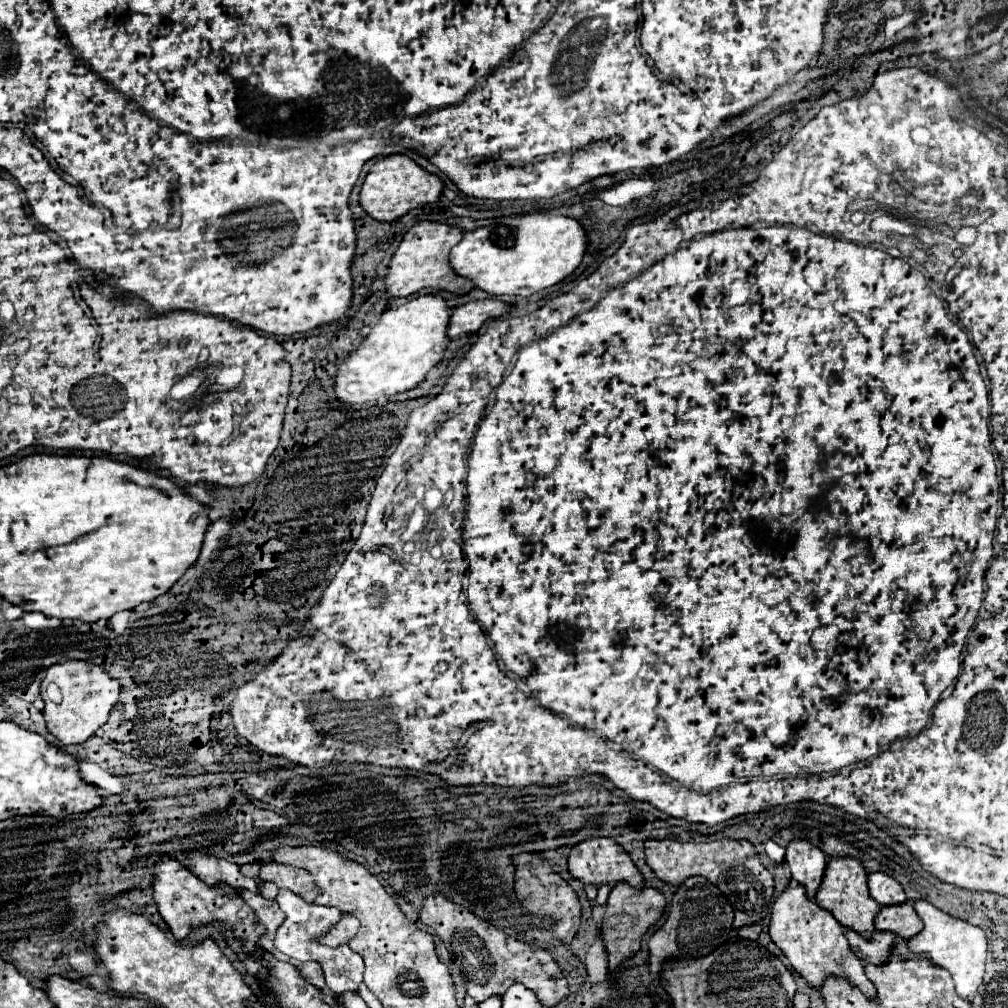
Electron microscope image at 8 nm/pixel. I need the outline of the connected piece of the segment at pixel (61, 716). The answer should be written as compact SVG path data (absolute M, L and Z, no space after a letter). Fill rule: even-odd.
M64 658L58 664L52 664L46 668L42 684L40 684L40 696L44 700L44 720L48 730L62 742L62 744L82 744L86 742L106 720L112 710L112 706L118 702L120 684L116 678L112 678L104 666L92 664L88 660L70 660ZM50 686L56 686L60 692L60 702L54 702L50 698Z

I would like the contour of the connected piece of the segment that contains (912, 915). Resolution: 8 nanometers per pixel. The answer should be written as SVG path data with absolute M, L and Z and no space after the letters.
M892 904L884 906L876 920L874 920L876 930L890 930L894 934L902 934L906 938L912 938L922 930L922 920L918 918L916 910L910 904Z

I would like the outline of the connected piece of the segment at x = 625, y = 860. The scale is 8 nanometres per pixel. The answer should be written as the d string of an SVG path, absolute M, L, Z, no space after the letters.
M590 838L590 840L582 840L582 842L574 844L570 850L570 856L568 856L568 870L574 878L582 880L584 884L600 886L600 884L624 880L636 888L644 886L644 878L642 878L640 870L636 868L636 864L628 856L628 852L614 838Z

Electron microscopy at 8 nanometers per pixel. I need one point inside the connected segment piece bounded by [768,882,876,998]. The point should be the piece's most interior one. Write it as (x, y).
(811, 938)

